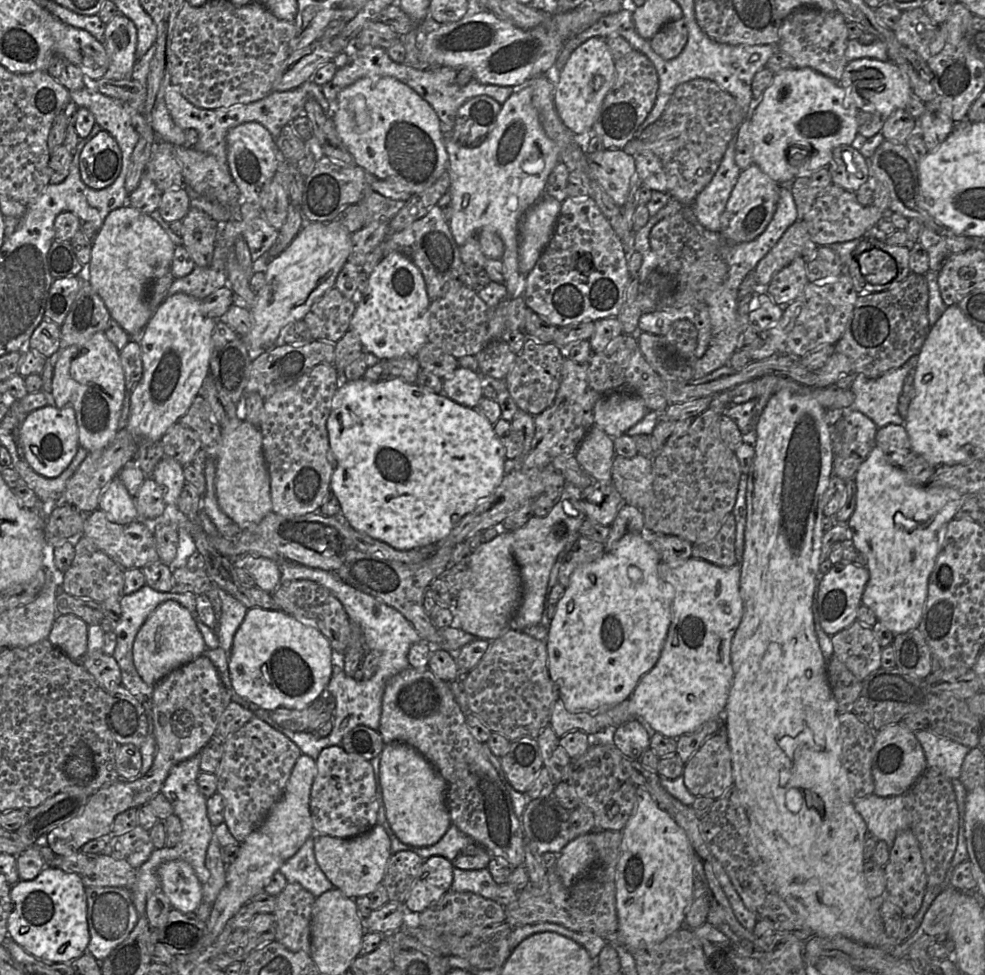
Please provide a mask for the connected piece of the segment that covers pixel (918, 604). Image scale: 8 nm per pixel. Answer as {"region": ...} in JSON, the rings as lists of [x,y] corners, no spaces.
{"region":[[[877,445],[872,449],[868,457],[858,468],[854,480],[857,487],[856,506],[853,514],[849,518],[847,525],[851,531],[851,540],[855,548],[864,556],[865,566],[869,571],[869,580],[864,589],[862,604],[868,606],[875,614],[878,621],[885,625],[895,636],[906,633],[919,627],[925,603],[928,595],[928,581],[933,571],[937,556],[941,550],[944,535],[948,523],[955,518],[957,511],[961,508],[968,496],[950,487],[929,487],[927,485],[912,484],[907,478],[903,469],[891,465],[882,449]]]}

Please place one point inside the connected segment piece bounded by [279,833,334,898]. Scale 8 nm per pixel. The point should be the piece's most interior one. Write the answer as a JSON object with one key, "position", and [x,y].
{"position":[302,867]}

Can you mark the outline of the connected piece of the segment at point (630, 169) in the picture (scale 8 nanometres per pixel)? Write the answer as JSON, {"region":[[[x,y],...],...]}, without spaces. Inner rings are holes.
{"region":[[[624,149],[587,153],[590,175],[620,208],[626,202],[631,177],[636,173],[634,156]]]}

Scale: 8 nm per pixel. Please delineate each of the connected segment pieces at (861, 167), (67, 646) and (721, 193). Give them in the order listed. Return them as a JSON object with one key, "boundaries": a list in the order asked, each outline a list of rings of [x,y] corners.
{"boundaries":[[[[852,145],[833,150],[828,170],[832,183],[855,193],[869,178],[866,158]]],[[[74,614],[57,615],[48,640],[74,661],[87,652],[88,624]]],[[[738,128],[729,141],[722,161],[710,183],[697,195],[692,210],[699,223],[709,231],[720,232],[721,216],[741,170],[735,162]]]]}

